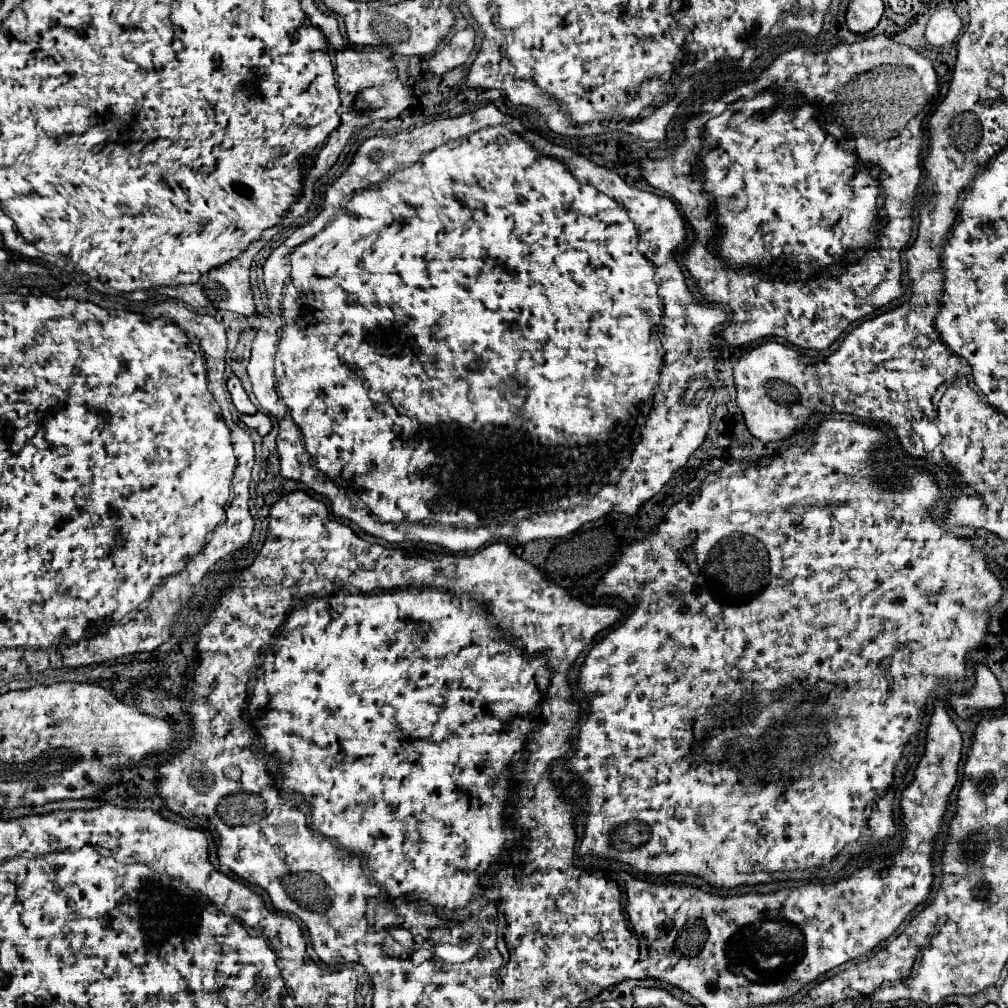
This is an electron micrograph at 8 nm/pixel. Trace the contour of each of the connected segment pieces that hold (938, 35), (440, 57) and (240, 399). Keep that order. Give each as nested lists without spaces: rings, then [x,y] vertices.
[[[936,10],[926,24],[926,40],[932,46],[944,46],[956,40],[962,20],[954,10]]]
[[[466,28],[462,32],[456,32],[430,60],[428,60],[428,66],[430,66],[430,72],[434,74],[444,74],[460,64],[464,64],[470,56],[474,48],[474,30],[472,28]]]
[[[232,376],[228,380],[228,392],[230,392],[232,402],[234,402],[238,412],[242,412],[242,414],[254,414],[256,412],[256,406],[248,400],[248,396],[246,396],[246,392],[244,392],[244,388],[236,376]]]

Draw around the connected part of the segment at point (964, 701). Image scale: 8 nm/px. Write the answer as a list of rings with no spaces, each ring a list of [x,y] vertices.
[[[978,664],[976,666],[976,686],[964,694],[950,694],[950,704],[958,718],[970,720],[972,716],[984,712],[984,710],[996,710],[1002,708],[1004,704],[1004,694],[1002,688],[996,680],[996,676],[988,670],[988,666]]]

